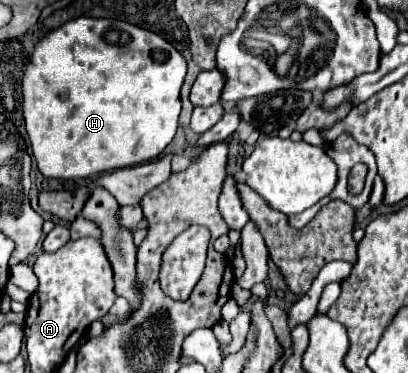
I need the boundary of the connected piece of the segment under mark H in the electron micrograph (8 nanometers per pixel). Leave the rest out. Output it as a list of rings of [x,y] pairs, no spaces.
[[[80,16],[74,18],[66,24],[62,24],[60,28],[48,32],[42,40],[38,40],[38,44],[34,46],[34,52],[30,56],[30,64],[24,70],[22,76],[22,112],[24,112],[24,124],[26,124],[26,132],[30,136],[32,142],[32,152],[36,158],[36,164],[40,168],[40,172],[46,178],[62,178],[62,180],[70,180],[70,178],[88,178],[88,176],[98,176],[104,172],[112,172],[118,168],[126,168],[126,166],[136,166],[142,162],[148,162],[156,156],[160,156],[164,152],[164,148],[172,142],[176,128],[178,128],[178,116],[180,116],[180,88],[186,76],[186,60],[182,58],[182,54],[170,44],[166,42],[162,36],[138,28],[134,24],[122,22],[122,20],[110,20],[110,18],[88,18],[88,16]]]

